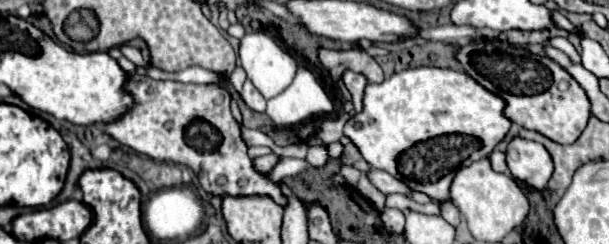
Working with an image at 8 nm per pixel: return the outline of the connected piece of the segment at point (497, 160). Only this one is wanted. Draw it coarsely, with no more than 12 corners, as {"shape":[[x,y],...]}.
{"shape":[[494,150],[488,156],[492,170],[508,174],[504,152]]}

